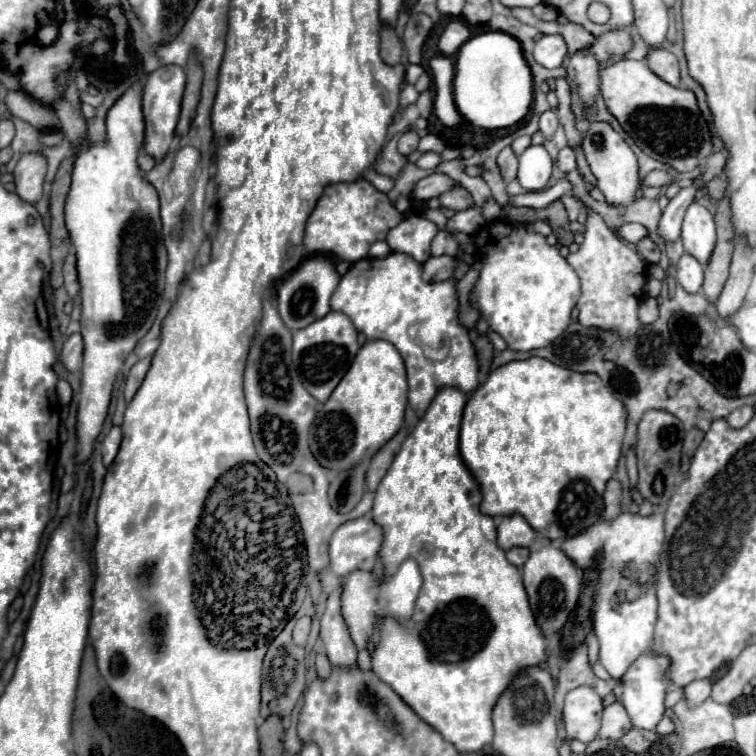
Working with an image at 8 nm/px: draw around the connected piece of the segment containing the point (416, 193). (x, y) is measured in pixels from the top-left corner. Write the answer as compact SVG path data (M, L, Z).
M430 174L430 176L416 182L416 186L412 190L412 198L414 200L430 200L434 196L440 196L442 192L446 192L452 186L454 186L454 180L450 176Z

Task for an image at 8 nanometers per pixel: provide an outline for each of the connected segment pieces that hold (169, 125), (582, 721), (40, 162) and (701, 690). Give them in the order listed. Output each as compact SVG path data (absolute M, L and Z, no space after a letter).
M160 66L154 70L142 90L142 116L144 116L144 152L150 154L156 162L162 162L166 156L170 142L174 138L174 130L180 116L180 102L184 94L186 72L180 66Z
M580 686L568 692L564 700L564 728L566 736L584 744L592 742L600 730L602 698L590 686Z
M40 152L22 154L22 158L18 160L16 170L14 170L16 194L22 200L34 204L40 198L42 182L44 182L44 176L46 176L46 168L48 168L48 162L46 162L44 154L40 154Z
M704 678L704 680L694 680L692 684L688 684L684 688L684 698L690 702L690 704L700 704L704 702L712 692L712 680L710 678Z

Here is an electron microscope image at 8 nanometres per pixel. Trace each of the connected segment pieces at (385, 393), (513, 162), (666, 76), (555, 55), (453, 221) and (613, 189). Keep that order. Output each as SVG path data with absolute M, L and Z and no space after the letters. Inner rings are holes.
M368 340L360 346L356 360L352 360L348 372L328 398L328 402L318 412L316 422L310 428L310 450L316 460L332 470L348 470L366 456L376 454L404 424L404 408L408 404L408 384L406 384L406 368L400 352L394 344L386 340Z
M506 146L500 156L498 156L498 166L500 172L506 180L514 180L516 178L516 170L518 170L518 158L514 156L514 150L510 146Z
M652 48L646 56L646 62L650 66L650 70L660 76L662 80L666 80L672 86L680 84L680 70L678 70L678 58L664 50L664 48Z
M560 34L542 36L536 42L536 48L534 48L534 58L544 68L556 68L556 66L560 66L562 60L566 58L566 54L568 54L566 42L564 42L564 38Z
M468 208L468 210L460 210L452 218L448 218L448 224L446 224L444 232L450 232L450 234L464 232L464 234L472 236L480 226L484 226L484 222L486 220L482 218L478 208Z
M590 122L588 132L584 134L582 148L594 176L598 178L596 188L606 196L606 202L616 206L632 204L634 194L640 188L640 176L638 176L638 160L632 148L624 142L624 138L608 122Z

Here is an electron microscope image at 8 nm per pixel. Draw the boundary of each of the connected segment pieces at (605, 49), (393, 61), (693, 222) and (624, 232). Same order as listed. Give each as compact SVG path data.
M618 28L612 32L606 32L602 36L596 38L596 44L590 46L590 52L598 58L600 64L604 64L610 56L616 54L626 54L628 50L632 50L634 42L632 42L632 34L628 28Z
M382 28L380 32L382 44L380 44L380 56L388 66L396 66L400 62L402 54L402 42L398 42L398 36L394 34L392 28Z
M692 202L686 210L682 222L682 242L684 250L700 260L702 266L708 264L712 248L716 244L716 226L712 212L698 202Z
M624 224L620 228L620 236L630 244L638 244L642 238L648 236L648 230L642 224Z

